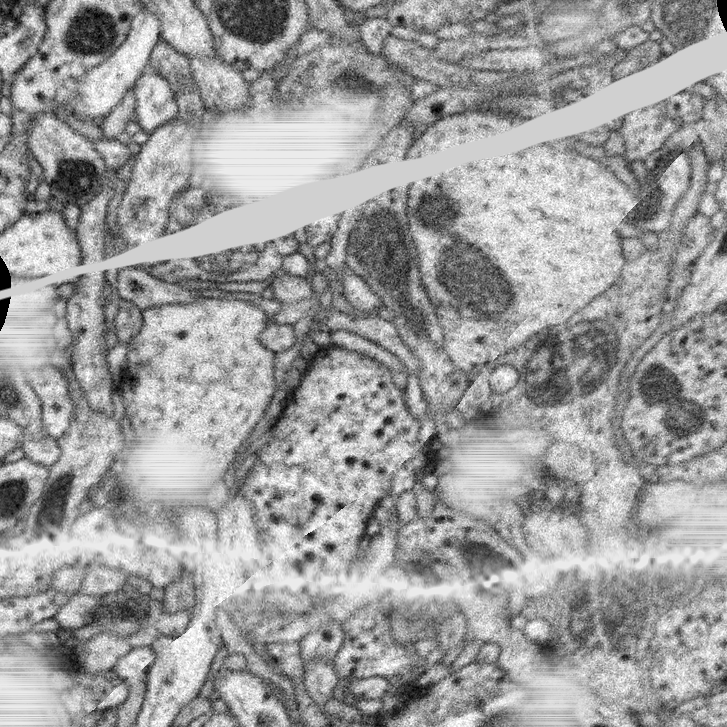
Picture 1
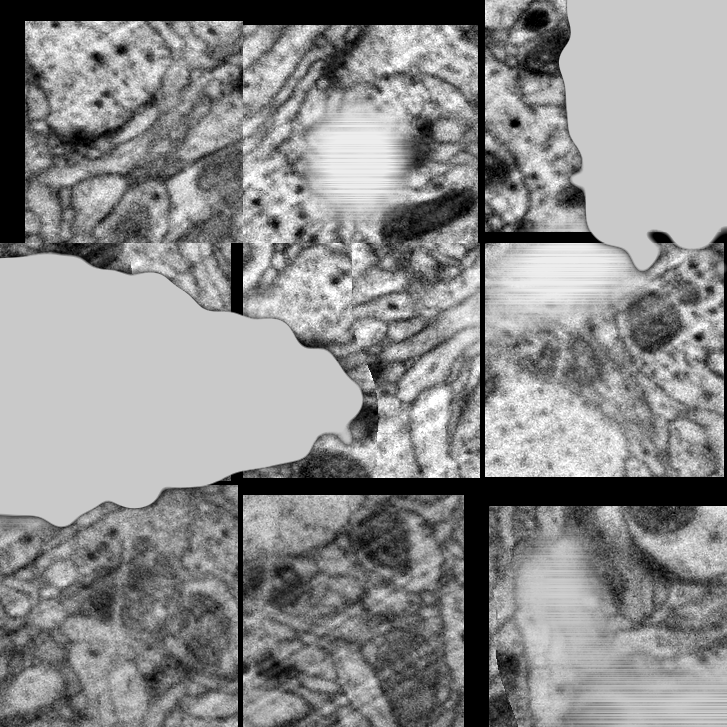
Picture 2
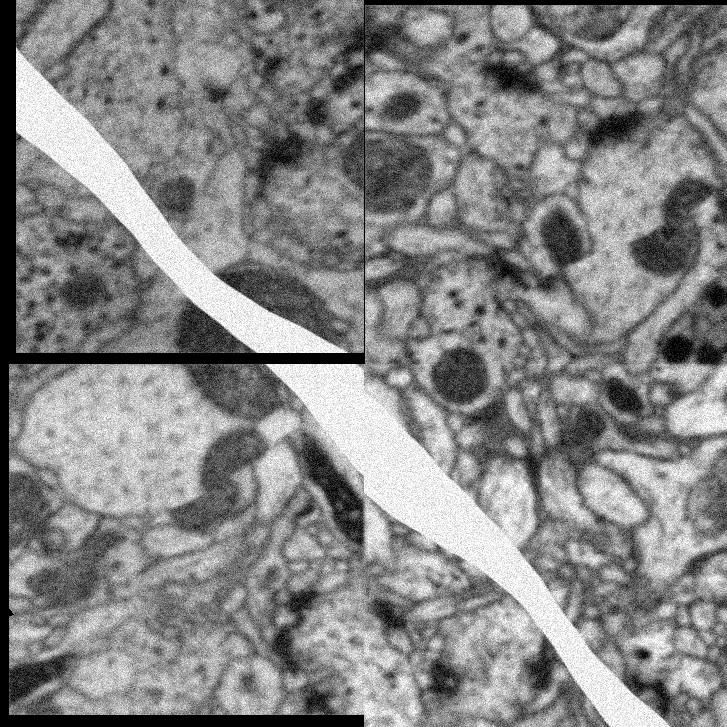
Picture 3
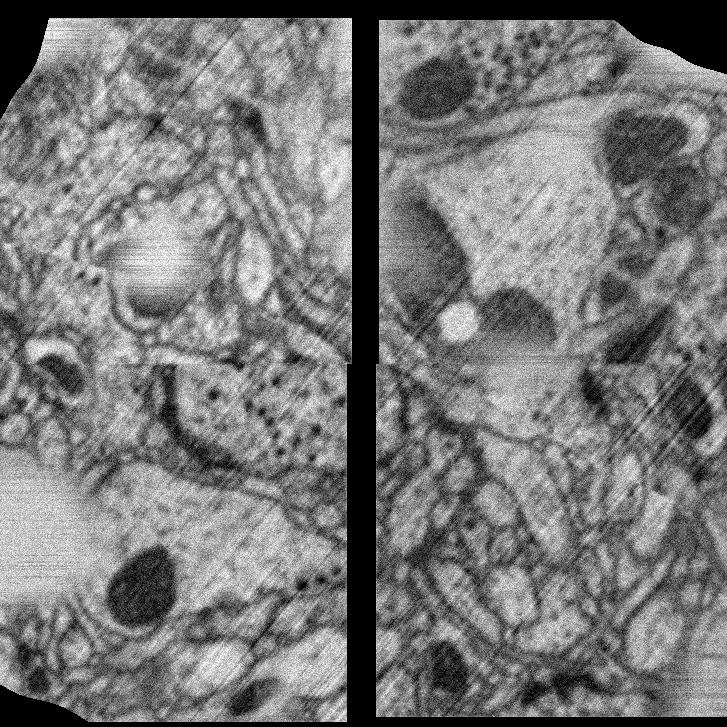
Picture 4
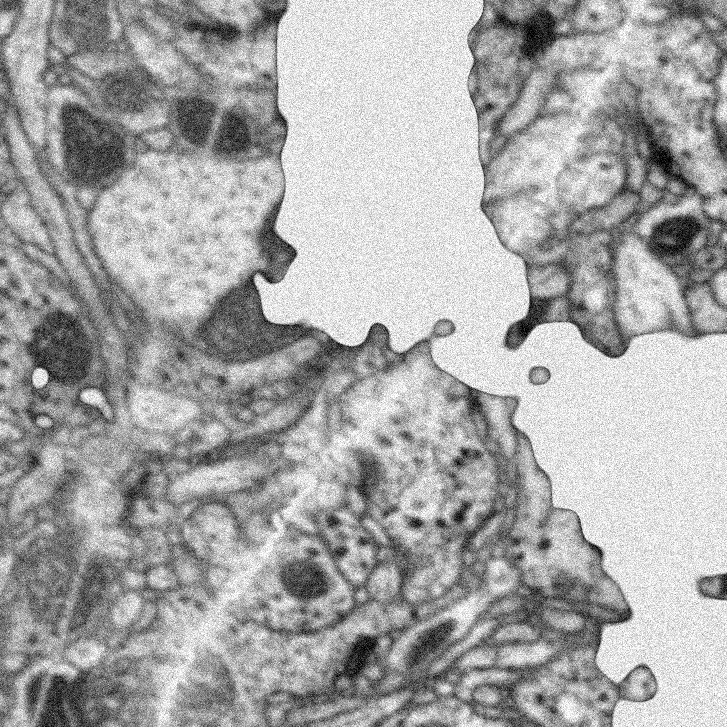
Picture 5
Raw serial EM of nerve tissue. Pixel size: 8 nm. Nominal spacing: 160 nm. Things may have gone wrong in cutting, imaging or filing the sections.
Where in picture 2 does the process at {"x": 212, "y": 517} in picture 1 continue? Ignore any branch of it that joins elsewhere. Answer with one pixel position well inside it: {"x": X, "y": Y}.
{"x": 433, "y": 368}

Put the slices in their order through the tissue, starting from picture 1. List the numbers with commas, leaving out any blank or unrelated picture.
1, 2, 5, 4, 3

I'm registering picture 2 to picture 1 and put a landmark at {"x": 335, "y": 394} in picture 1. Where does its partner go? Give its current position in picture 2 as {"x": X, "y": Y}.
{"x": 79, "y": 92}

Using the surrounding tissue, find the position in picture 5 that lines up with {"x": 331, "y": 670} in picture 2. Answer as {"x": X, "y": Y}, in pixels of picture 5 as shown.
{"x": 163, "y": 30}

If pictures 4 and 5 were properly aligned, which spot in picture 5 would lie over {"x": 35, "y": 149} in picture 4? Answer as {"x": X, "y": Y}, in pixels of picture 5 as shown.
{"x": 198, "y": 684}

